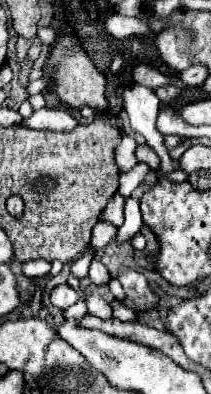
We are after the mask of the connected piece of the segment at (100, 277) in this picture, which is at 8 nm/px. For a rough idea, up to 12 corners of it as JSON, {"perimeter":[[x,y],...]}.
{"perimeter":[[98,258],[90,264],[88,278],[94,286],[110,280],[106,266]]}

